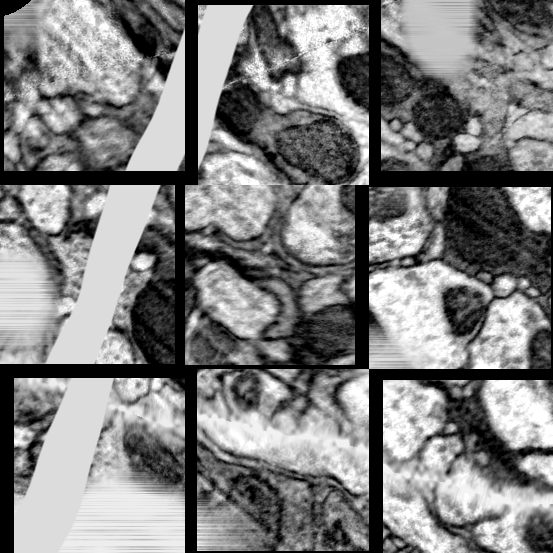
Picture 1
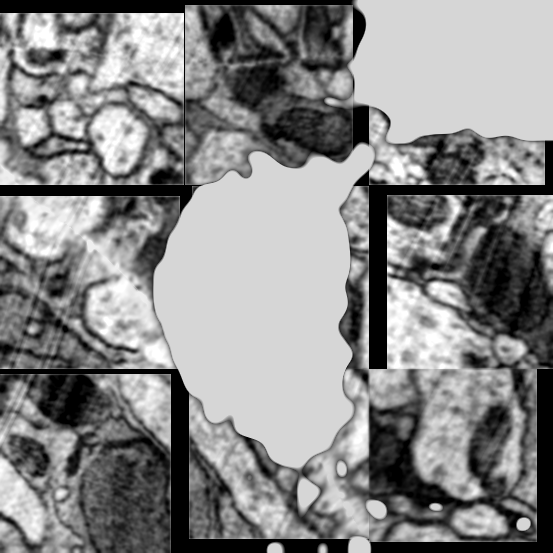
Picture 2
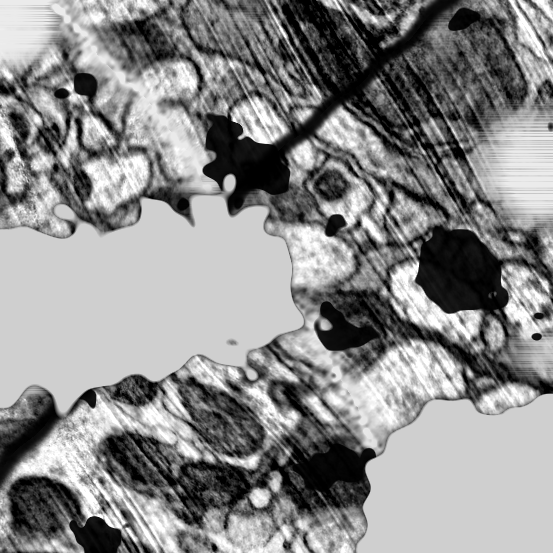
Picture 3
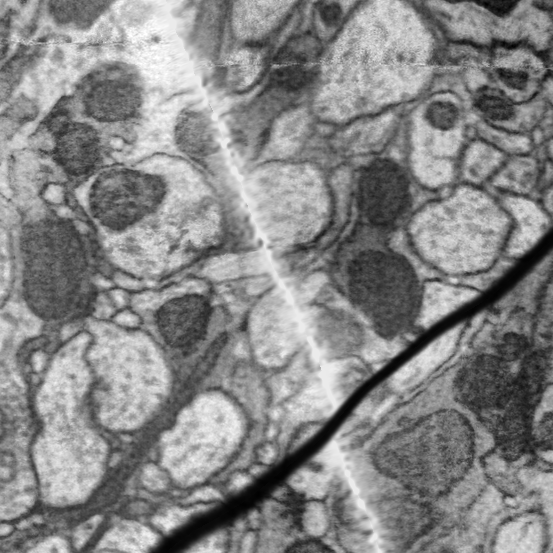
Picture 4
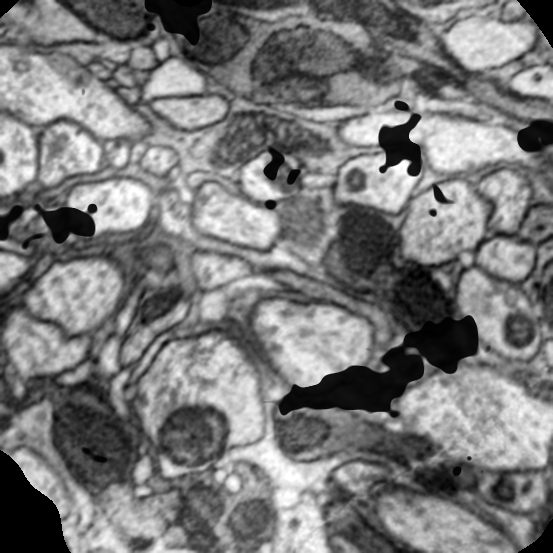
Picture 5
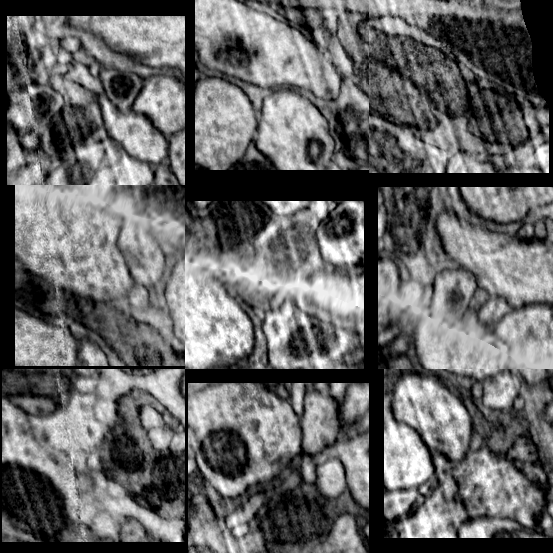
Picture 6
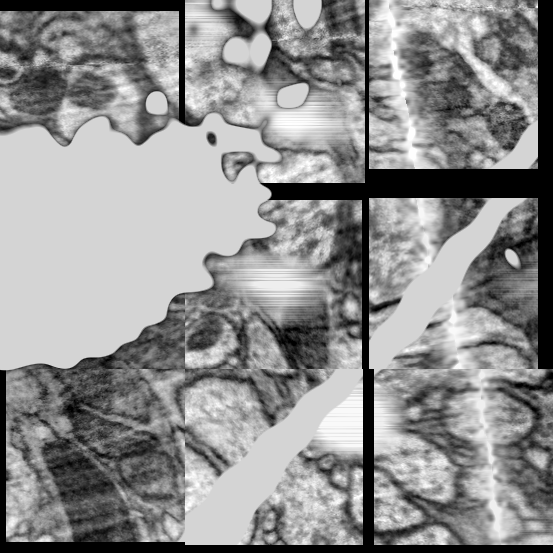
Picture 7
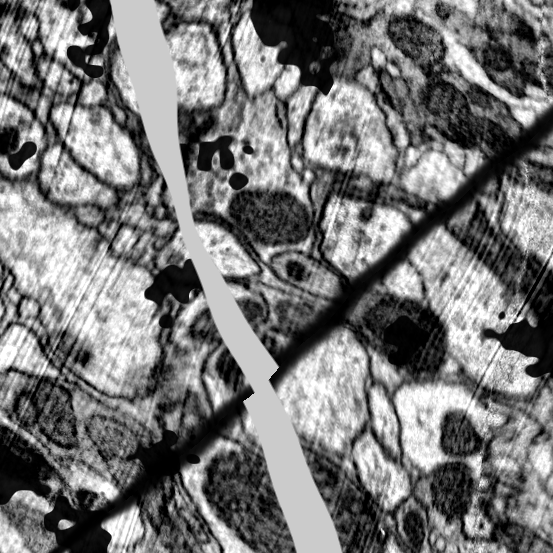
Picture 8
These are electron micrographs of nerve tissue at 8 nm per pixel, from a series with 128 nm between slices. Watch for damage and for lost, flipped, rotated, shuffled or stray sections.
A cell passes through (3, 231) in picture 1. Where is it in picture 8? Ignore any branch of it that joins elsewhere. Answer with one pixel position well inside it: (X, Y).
(321, 381)

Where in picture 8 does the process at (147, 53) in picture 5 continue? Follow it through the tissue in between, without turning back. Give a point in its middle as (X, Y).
(15, 348)

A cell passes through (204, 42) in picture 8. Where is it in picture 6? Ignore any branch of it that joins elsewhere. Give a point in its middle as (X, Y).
(431, 409)

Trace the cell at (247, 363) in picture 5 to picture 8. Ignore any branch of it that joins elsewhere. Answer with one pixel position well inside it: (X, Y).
(344, 129)

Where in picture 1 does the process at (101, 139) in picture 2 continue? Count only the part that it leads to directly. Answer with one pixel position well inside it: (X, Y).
(44, 193)

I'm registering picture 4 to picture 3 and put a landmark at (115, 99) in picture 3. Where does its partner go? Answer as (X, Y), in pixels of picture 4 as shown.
(512, 181)

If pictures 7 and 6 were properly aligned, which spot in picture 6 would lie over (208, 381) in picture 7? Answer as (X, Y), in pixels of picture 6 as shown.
(424, 210)

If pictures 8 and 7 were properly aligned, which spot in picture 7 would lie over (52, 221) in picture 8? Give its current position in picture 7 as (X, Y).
(335, 510)

